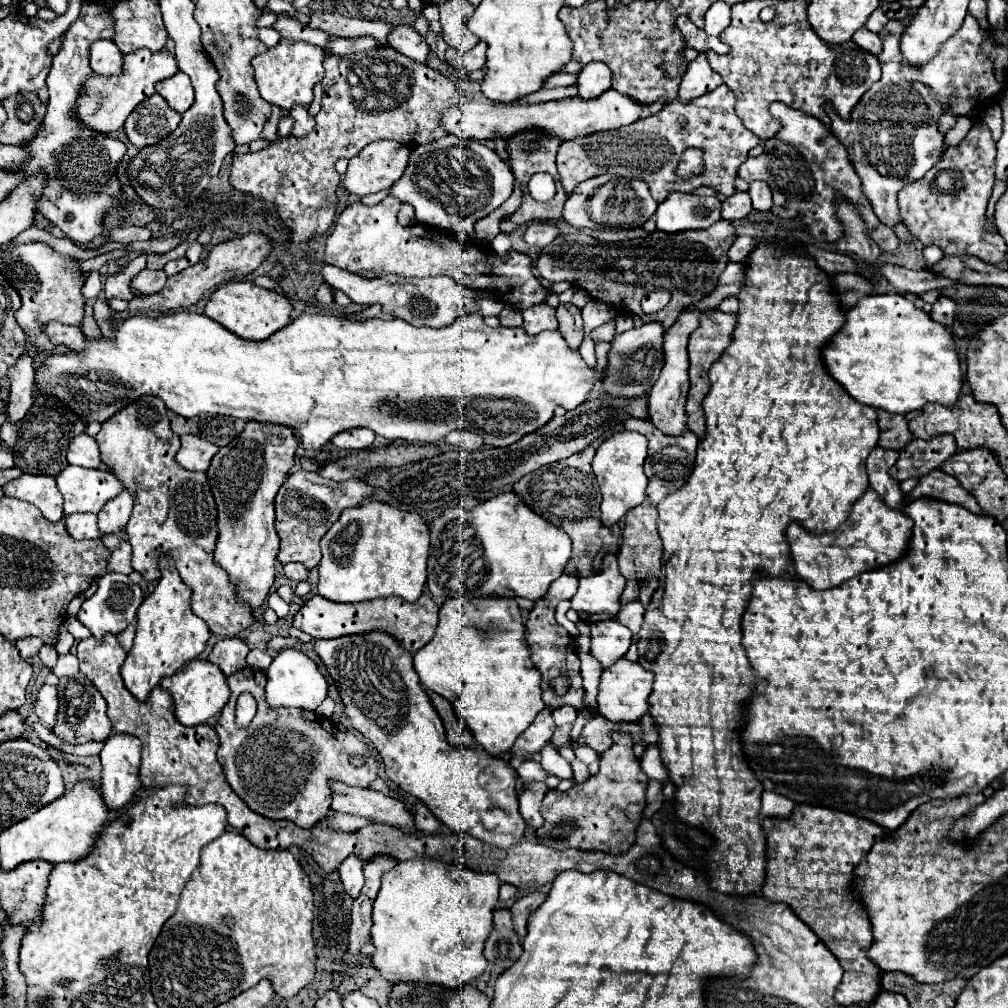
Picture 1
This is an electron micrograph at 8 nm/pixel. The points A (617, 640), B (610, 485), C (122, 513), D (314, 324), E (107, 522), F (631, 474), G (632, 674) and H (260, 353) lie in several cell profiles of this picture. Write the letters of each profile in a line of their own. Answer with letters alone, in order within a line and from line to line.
A
B F
C E
D H
G

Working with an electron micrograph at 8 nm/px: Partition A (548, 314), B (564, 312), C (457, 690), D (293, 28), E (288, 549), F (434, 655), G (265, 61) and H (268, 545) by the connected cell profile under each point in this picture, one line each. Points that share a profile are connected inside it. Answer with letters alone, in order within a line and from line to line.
A
B
C F
D
E
G
H

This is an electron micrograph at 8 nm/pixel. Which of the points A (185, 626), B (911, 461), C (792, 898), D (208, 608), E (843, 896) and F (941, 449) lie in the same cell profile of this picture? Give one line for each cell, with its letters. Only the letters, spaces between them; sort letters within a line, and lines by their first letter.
A
B F
C E
D

